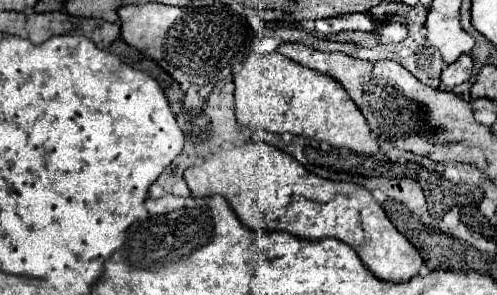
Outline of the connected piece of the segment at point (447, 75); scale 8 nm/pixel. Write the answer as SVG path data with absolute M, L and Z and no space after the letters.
M462 55L460 59L456 59L454 63L450 63L444 71L442 71L442 83L452 89L454 85L460 85L464 81L470 79L472 75L472 67L474 67L474 61L470 55Z

